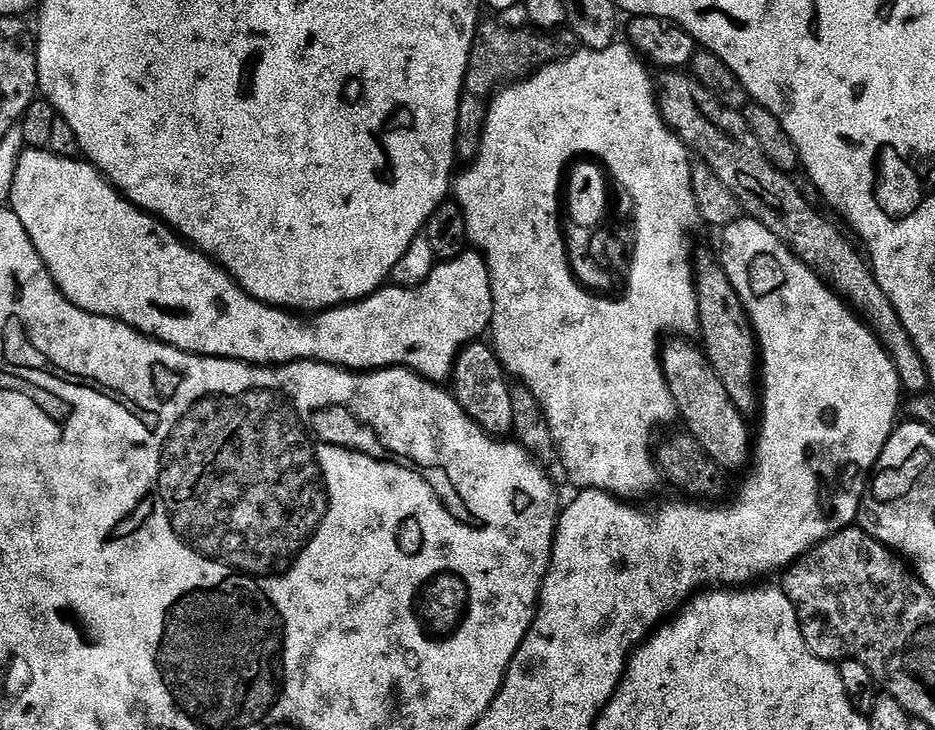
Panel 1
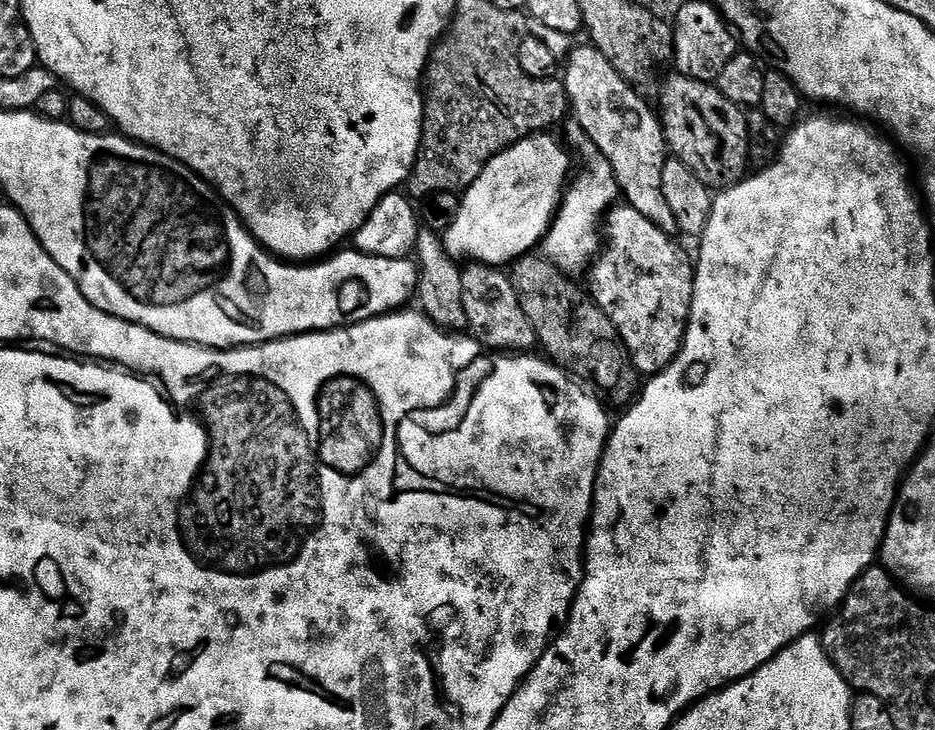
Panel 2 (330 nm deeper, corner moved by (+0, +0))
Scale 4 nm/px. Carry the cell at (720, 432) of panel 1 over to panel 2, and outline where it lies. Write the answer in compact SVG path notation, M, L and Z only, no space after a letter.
M627 202L621 203L619 206L613 207L611 211L607 213L606 243L603 245L602 251L597 255L586 276L586 279L588 279L586 288L592 300L606 313L610 318L610 322L614 322L614 330L618 330L622 342L628 348L628 353L634 362L636 371L644 378L657 376L663 368L669 368L674 362L674 358L680 355L680 347L688 334L688 319L690 318L690 310L692 309L692 295L694 294L696 270L693 257L688 257L687 250L684 249L679 242L681 243L679 239L673 238L669 233L658 230L658 226L654 226L654 222L650 222L650 218L645 218L644 215L638 214L638 210L634 210Z

